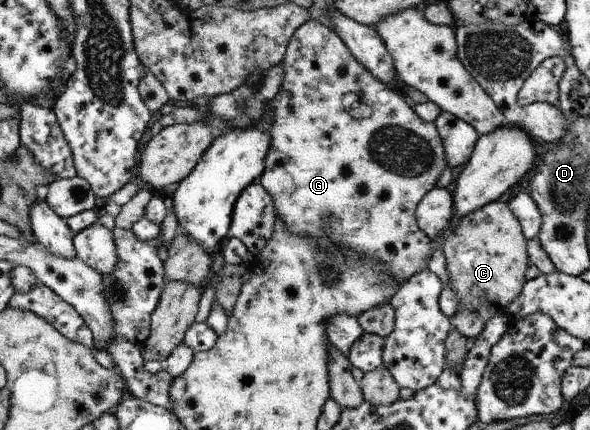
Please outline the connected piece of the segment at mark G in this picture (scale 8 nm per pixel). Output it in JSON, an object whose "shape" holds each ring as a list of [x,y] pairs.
{"shape":[[[308,19],[297,29],[289,41],[282,65],[285,67],[284,84],[268,103],[273,107],[273,124],[270,129],[272,144],[270,144],[269,155],[265,159],[265,171],[258,179],[273,197],[279,219],[285,222],[290,231],[298,236],[303,238],[313,236],[316,240],[326,236],[328,241],[342,243],[346,249],[356,250],[362,258],[369,258],[370,261],[376,262],[378,267],[385,267],[402,284],[412,276],[416,276],[417,273],[428,270],[429,261],[432,260],[434,243],[417,224],[416,213],[420,201],[435,188],[434,185],[436,185],[438,177],[442,175],[442,171],[446,167],[446,160],[448,160],[444,142],[441,140],[437,127],[433,122],[425,122],[421,117],[418,117],[417,113],[412,111],[412,107],[400,95],[396,97],[396,91],[392,91],[392,87],[378,81],[376,76],[365,69],[337,32],[316,20]]]}

